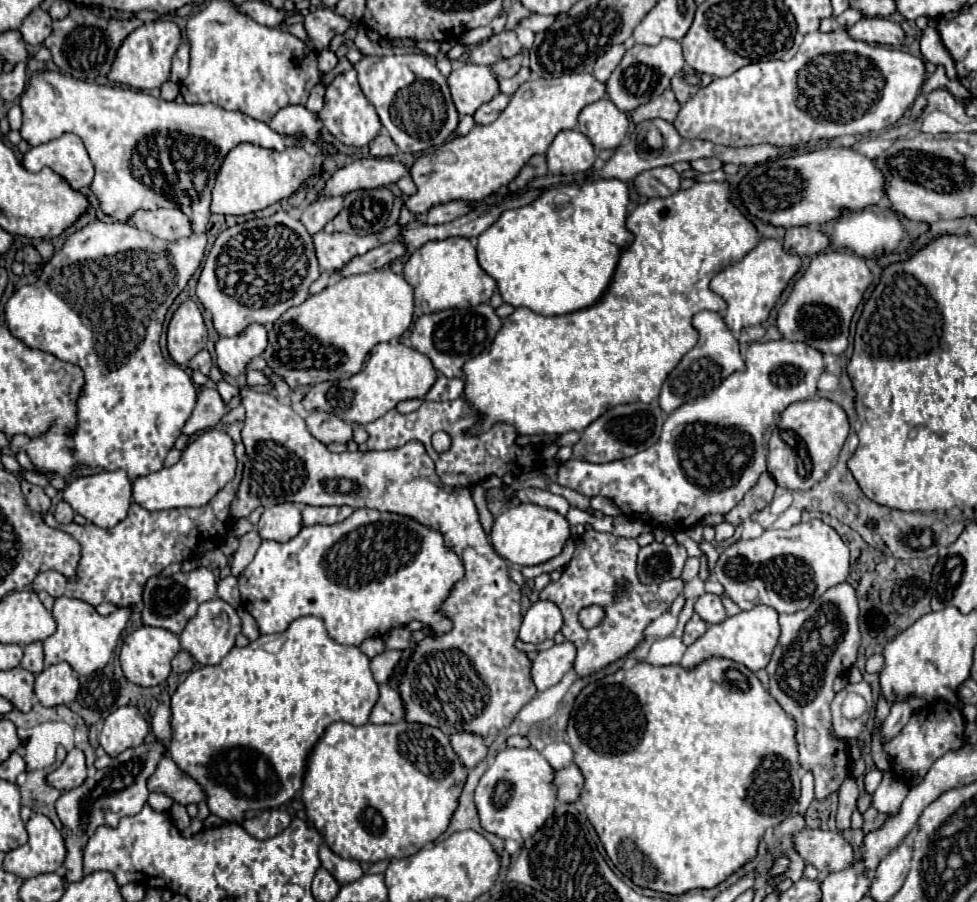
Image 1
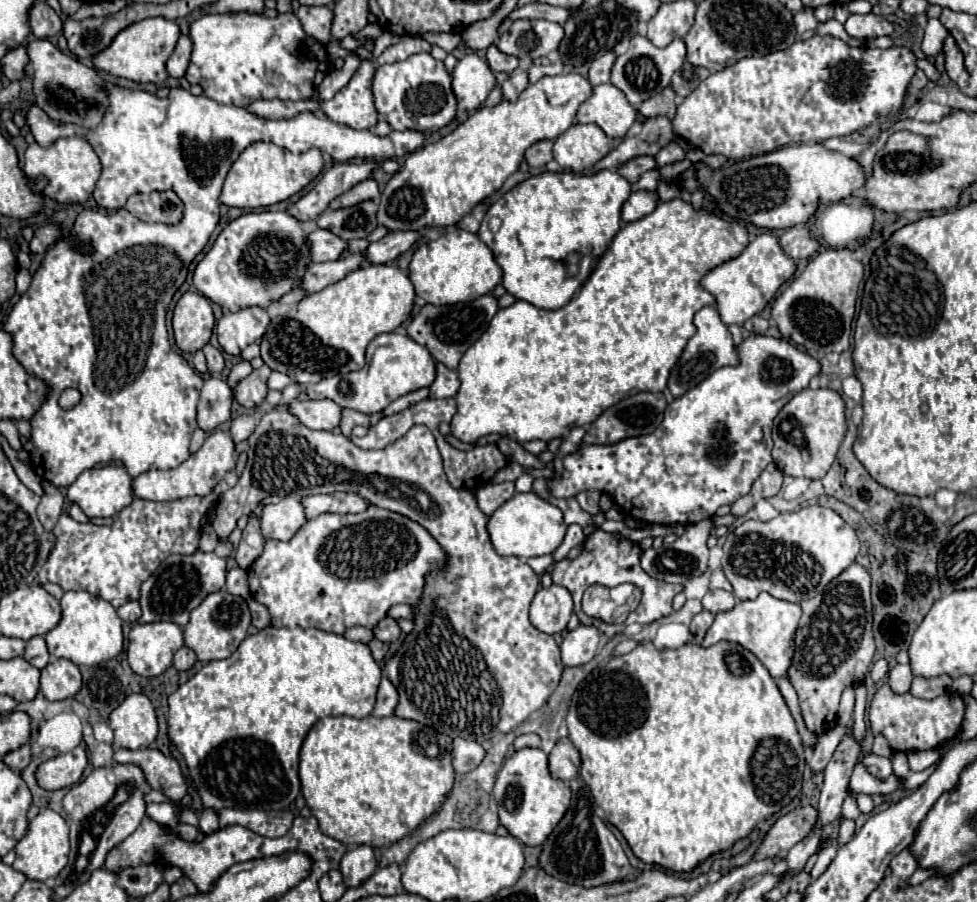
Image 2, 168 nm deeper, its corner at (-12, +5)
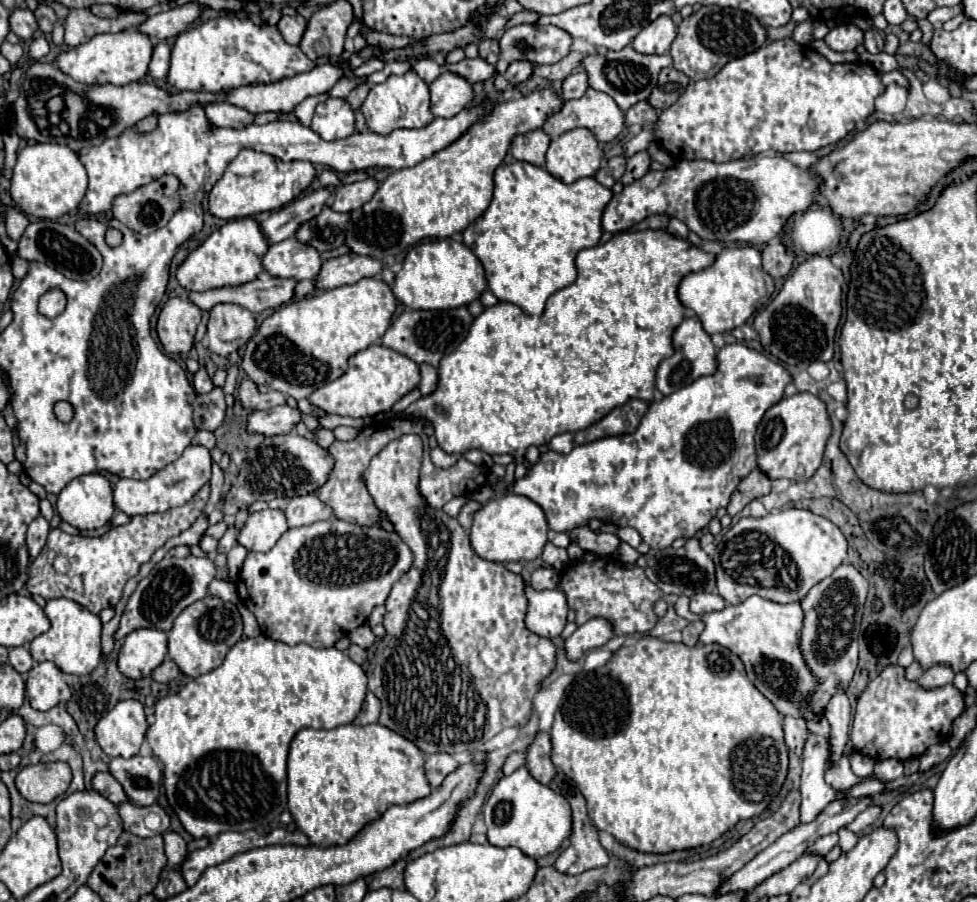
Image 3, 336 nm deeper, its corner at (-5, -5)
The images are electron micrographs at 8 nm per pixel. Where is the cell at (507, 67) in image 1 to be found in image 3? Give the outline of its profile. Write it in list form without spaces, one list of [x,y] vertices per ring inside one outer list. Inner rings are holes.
[[[465,58],[465,60],[461,60],[459,64],[445,64],[443,68],[445,68],[445,70],[451,70],[451,72],[455,72],[455,74],[459,74],[459,76],[463,76],[463,78],[469,80],[471,84],[475,84],[475,82],[485,82],[485,80],[489,80],[489,78],[495,74],[495,66],[489,64],[489,62],[483,60],[483,58],[475,58],[475,60]]]

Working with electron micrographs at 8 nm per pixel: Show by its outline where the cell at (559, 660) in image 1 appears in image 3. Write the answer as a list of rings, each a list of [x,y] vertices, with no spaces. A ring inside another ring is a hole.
[[[595,618],[595,620],[589,620],[587,624],[579,626],[571,638],[565,640],[565,654],[567,654],[567,660],[571,662],[577,662],[579,658],[583,658],[583,654],[587,650],[593,650],[593,648],[601,648],[609,638],[613,638],[613,630],[611,630],[611,624],[603,618]]]

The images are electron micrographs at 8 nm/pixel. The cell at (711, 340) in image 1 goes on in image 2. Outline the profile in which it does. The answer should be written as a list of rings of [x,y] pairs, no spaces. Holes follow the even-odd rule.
[[[704,306],[702,310],[698,310],[694,314],[694,326],[696,326],[696,334],[688,340],[680,360],[676,362],[676,366],[672,368],[670,378],[668,378],[668,390],[674,394],[674,398],[678,398],[686,390],[694,388],[698,382],[702,382],[714,370],[718,370],[722,366],[736,366],[738,364],[738,354],[736,354],[736,346],[732,342],[732,336],[726,328],[726,324],[720,320],[718,310],[714,306]]]

